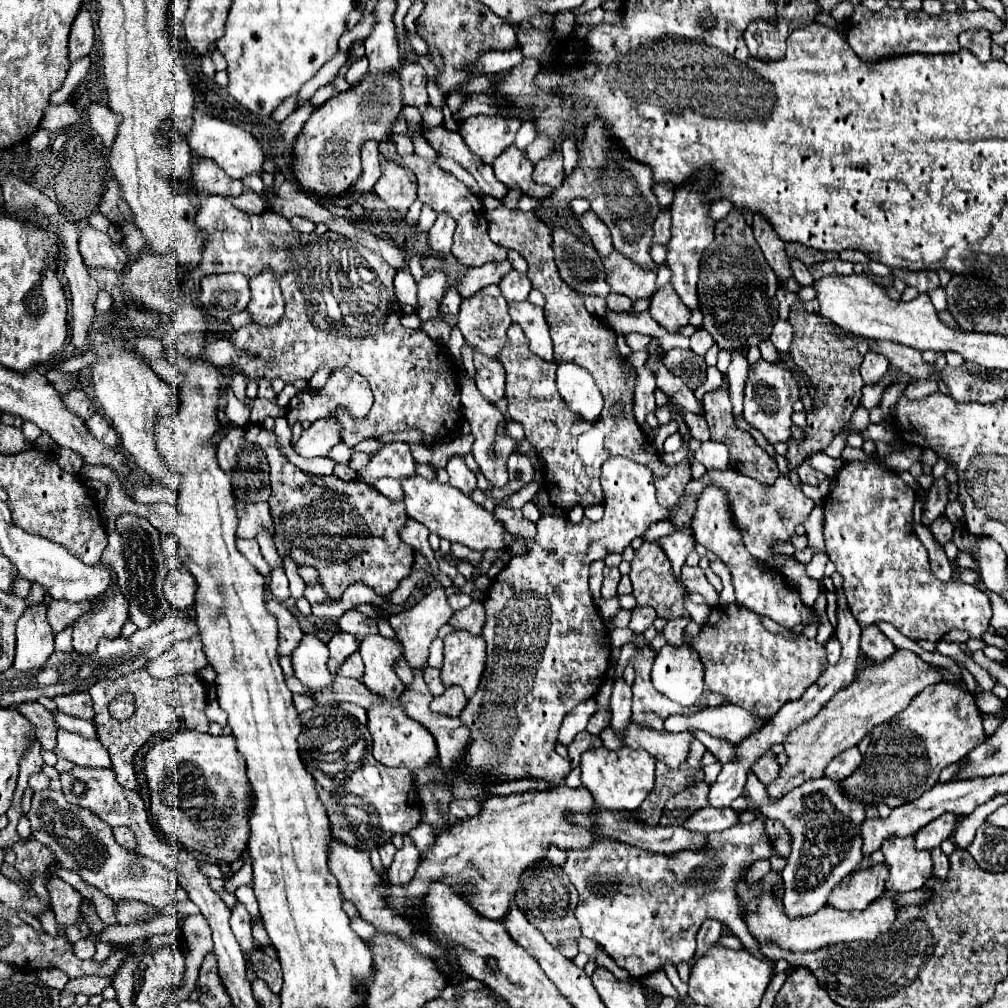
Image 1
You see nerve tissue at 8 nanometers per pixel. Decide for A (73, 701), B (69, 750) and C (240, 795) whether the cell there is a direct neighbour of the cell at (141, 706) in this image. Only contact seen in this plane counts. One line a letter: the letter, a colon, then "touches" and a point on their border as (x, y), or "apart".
A: touches (93, 704)
B: touches (106, 750)
C: touches (187, 729)

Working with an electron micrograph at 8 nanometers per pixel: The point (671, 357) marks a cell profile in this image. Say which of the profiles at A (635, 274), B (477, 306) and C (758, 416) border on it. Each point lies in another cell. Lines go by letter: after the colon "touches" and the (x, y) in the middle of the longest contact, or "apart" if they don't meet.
A: apart
B: apart
C: apart

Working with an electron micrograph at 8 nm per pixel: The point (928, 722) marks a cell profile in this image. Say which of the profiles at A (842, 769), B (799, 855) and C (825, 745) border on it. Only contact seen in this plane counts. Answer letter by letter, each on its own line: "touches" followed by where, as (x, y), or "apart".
A: touches (850, 775)
B: touches (852, 796)
C: touches (908, 704)

